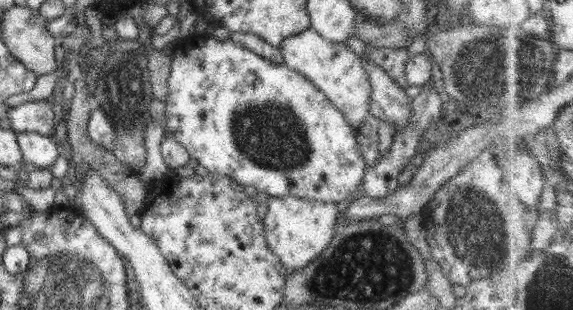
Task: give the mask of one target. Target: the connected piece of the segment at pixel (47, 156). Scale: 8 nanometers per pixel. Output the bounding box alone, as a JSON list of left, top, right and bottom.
[16,132,60,169]

